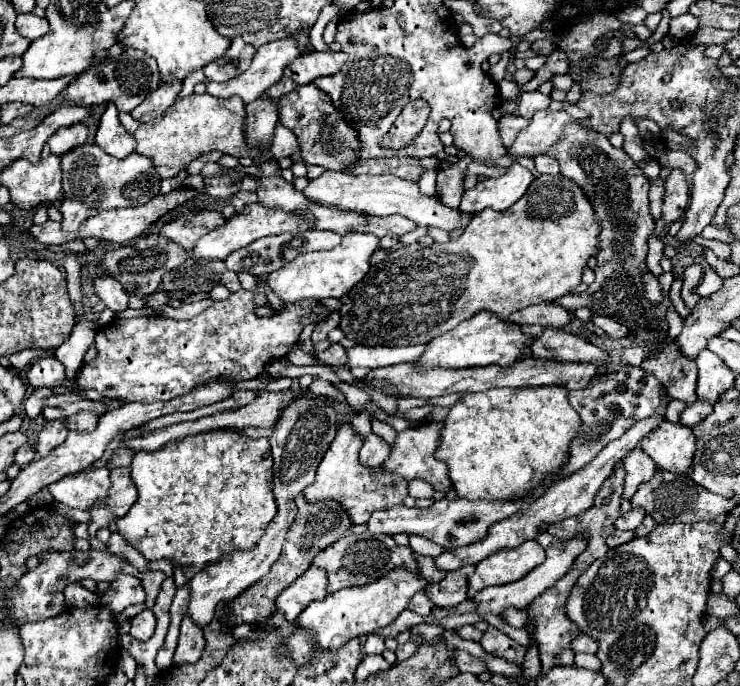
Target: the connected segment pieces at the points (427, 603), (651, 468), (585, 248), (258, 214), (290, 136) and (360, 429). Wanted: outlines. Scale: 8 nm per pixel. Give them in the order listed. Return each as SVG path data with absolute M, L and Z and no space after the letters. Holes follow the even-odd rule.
M422 589L420 593L416 593L414 597L412 597L412 601L410 601L410 611L414 611L414 613L418 613L418 615L430 615L432 613L432 609L434 609L434 603L430 601L430 597L424 593L426 589Z
M636 447L622 463L624 463L624 469L626 469L622 499L628 501L636 493L636 489L640 485L640 477L652 477L654 475L656 463L640 447Z
M540 175L538 179L532 181L532 185L528 187L528 193L524 193L524 197L512 205L506 211L494 211L494 209L484 209L480 213L476 213L472 217L472 223L464 229L464 233L448 243L434 243L428 247L422 247L418 243L408 245L404 249L398 249L392 253L392 257L384 259L378 265L372 265L370 271L364 275L364 279L352 287L352 291L348 293L348 299L342 303L340 307L340 329L344 331L344 335L354 337L356 343L362 345L386 345L386 347L394 347L394 345L418 345L424 343L440 333L446 333L450 329L454 329L460 321L472 317L472 313L476 311L492 311L498 315L498 319L506 319L508 315L512 315L514 311L534 305L534 303L546 303L546 301L554 301L566 293L570 293L574 287L578 287L578 283L582 281L582 269L586 265L586 261L596 255L596 237L598 237L600 229L596 229L596 221L592 221L592 205L588 203L588 199L584 197L584 193L580 193L580 189L576 189L576 185L572 185L572 181L568 181L566 177L560 175Z
M252 203L244 209L244 213L236 213L234 217L226 219L224 225L212 229L210 233L206 233L204 237L198 239L198 243L194 245L192 251L188 251L190 259L220 259L224 261L232 251L242 249L246 245L250 245L252 241L260 239L260 237L268 237L268 235L280 235L286 231L294 231L294 229L308 229L312 225L312 217L292 217L288 213L280 213L280 211L272 211L272 209L264 209L258 203ZM254 233L266 233L266 235L254 235Z
M276 125L276 133L274 139L270 143L270 157L278 159L278 157L290 157L298 151L298 141L296 135L284 127L284 125Z
M356 413L350 421L350 425L353 425L354 431L360 435L360 437L366 437L370 433L370 417L366 413Z

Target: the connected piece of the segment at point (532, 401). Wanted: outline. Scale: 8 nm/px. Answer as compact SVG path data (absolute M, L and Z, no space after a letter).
M556 385L518 389L502 387L482 393L460 393L460 401L450 407L444 419L440 445L436 449L436 457L448 465L456 493L468 499L516 499L528 495L546 475L556 473L568 459L570 439L580 425L578 413L568 405L566 395L568 391Z

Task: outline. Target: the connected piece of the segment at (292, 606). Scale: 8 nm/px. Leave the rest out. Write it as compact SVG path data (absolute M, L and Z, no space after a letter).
M308 567L290 587L276 597L276 611L280 611L286 621L296 621L296 617L302 613L302 609L316 601L326 597L326 573L320 567Z

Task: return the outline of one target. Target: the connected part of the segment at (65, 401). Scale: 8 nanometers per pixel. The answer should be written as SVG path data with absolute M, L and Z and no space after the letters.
M52 395L48 399L48 404L44 404L42 415L52 421L52 419L66 419L74 413L82 413L82 411L92 411L96 415L102 415L104 411L108 411L110 405L106 401L92 401L92 399L84 399L80 395Z

